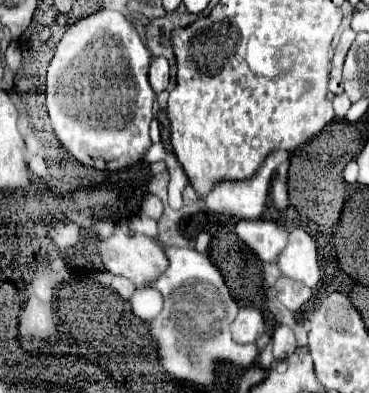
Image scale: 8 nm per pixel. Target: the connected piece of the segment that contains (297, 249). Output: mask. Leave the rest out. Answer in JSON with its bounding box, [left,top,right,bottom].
[277,228,319,286]

